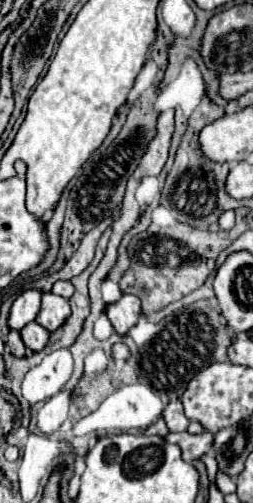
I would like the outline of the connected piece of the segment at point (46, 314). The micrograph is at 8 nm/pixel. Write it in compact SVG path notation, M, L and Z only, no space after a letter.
M47 292L47 294L43 294L43 304L41 304L41 312L37 316L37 324L47 328L49 332L55 332L57 328L61 328L67 322L69 314L71 314L69 300Z

